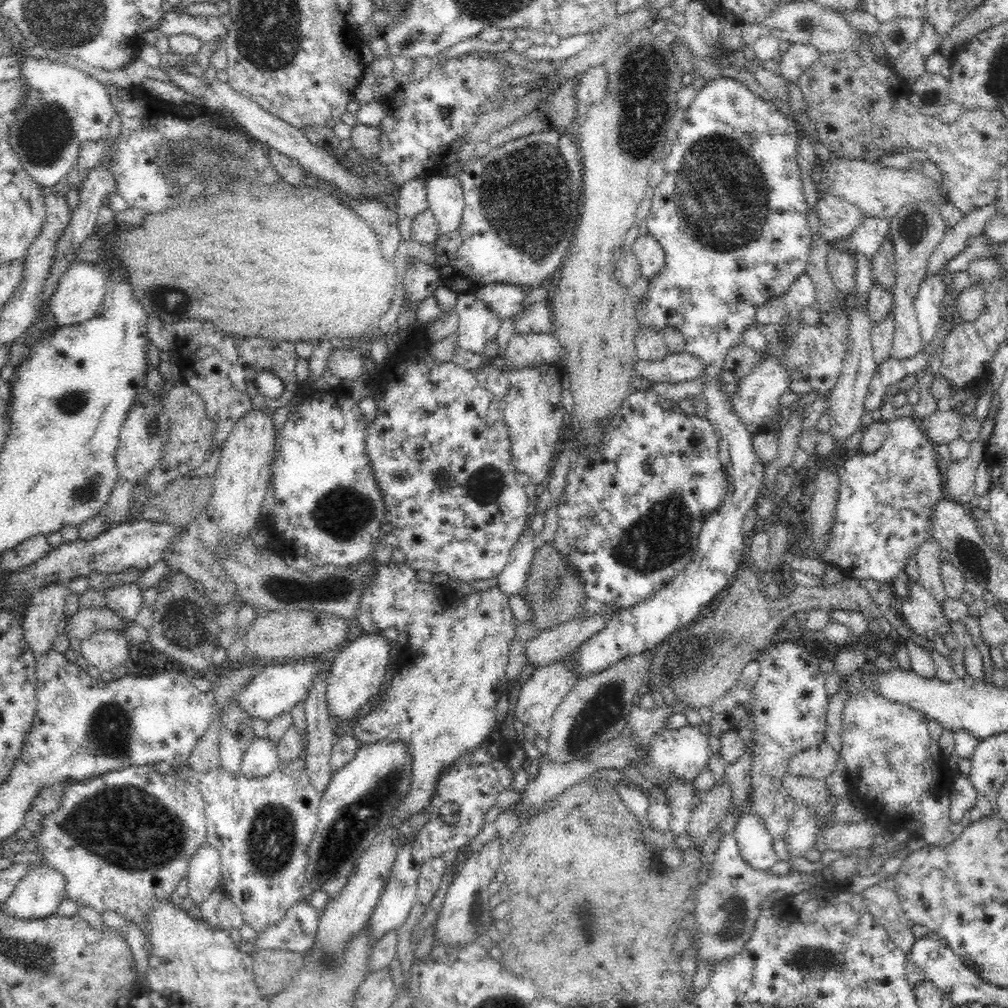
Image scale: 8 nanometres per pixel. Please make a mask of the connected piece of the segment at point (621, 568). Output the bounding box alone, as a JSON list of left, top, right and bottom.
[554,388,730,609]

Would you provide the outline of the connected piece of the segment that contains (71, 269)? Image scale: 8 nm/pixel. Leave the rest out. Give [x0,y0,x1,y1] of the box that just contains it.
[49,261,105,327]

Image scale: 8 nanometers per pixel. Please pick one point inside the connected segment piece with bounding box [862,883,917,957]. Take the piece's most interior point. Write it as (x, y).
(882, 900)

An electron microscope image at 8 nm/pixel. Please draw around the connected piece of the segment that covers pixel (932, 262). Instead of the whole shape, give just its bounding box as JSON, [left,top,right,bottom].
[926,204,998,276]

